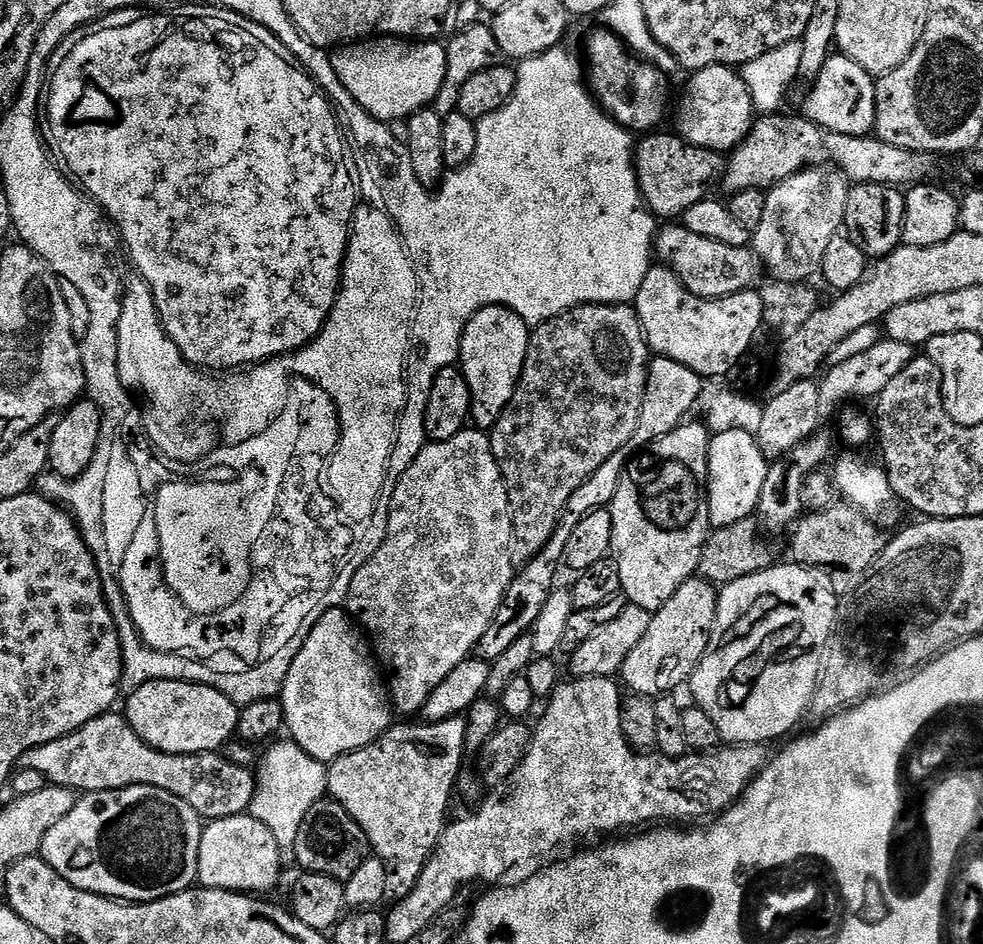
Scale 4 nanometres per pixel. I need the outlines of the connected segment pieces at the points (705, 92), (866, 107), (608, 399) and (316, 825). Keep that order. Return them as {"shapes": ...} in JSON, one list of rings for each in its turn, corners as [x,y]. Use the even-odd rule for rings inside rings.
{"shapes":[[[[723,64],[706,67],[691,75],[688,90],[680,104],[679,135],[699,148],[730,152],[748,136],[756,118],[751,92],[739,71]]],[[[829,56],[822,74],[811,81],[808,97],[804,100],[803,115],[812,123],[834,134],[870,136],[876,131],[876,80],[849,56]]],[[[581,304],[579,308],[571,308],[570,311],[564,312],[561,316],[555,316],[553,320],[548,320],[545,324],[535,325],[528,342],[526,362],[524,363],[524,369],[520,375],[514,398],[510,398],[506,410],[502,410],[498,422],[490,429],[492,453],[500,467],[504,484],[508,487],[508,497],[512,507],[513,565],[523,566],[528,564],[540,553],[542,546],[546,546],[546,542],[550,542],[550,538],[556,529],[556,524],[560,521],[560,516],[563,514],[565,506],[570,502],[570,494],[574,494],[574,490],[578,490],[578,486],[582,486],[582,482],[586,482],[586,478],[590,478],[590,474],[594,474],[594,470],[598,470],[598,466],[602,466],[602,462],[606,462],[606,458],[611,458],[614,454],[623,452],[626,445],[630,442],[630,438],[634,438],[634,430],[638,430],[638,418],[642,410],[642,402],[644,401],[644,387],[648,381],[649,363],[650,349],[648,341],[644,338],[640,319],[632,304]],[[607,332],[612,336],[617,336],[624,343],[625,350],[628,351],[628,361],[625,362],[624,369],[621,372],[615,372],[614,369],[608,368],[606,361],[600,360],[600,339]]],[[[325,798],[306,810],[306,818],[302,818],[302,826],[298,826],[298,842],[294,842],[294,854],[295,863],[301,864],[299,867],[303,871],[348,881],[369,858],[370,849],[362,826],[358,826],[358,822],[354,822],[354,818],[342,810],[338,801]]]]}

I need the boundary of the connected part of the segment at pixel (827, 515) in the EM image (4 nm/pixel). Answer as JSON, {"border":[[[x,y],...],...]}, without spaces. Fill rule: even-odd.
{"border":[[[847,502],[839,503],[833,508],[824,508],[821,512],[809,511],[801,515],[790,532],[791,559],[802,568],[828,572],[826,580],[832,591],[837,597],[846,598],[864,581],[873,562],[882,554],[886,536],[880,533],[873,517],[864,515]]]}

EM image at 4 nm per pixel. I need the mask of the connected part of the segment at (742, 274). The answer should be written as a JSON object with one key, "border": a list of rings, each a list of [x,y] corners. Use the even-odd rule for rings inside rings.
{"border":[[[668,222],[654,237],[654,252],[665,265],[694,294],[703,300],[721,300],[739,292],[763,289],[766,269],[762,258],[751,246],[726,246],[726,242],[714,242],[714,238],[701,238],[686,230],[683,223]]]}

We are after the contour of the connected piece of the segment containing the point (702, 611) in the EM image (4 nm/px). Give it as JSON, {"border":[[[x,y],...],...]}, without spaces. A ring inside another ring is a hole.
{"border":[[[693,578],[682,582],[674,598],[670,598],[666,606],[652,613],[650,630],[646,630],[642,642],[634,646],[630,658],[626,658],[624,663],[622,684],[631,695],[659,698],[675,693],[675,688],[683,684],[685,687],[691,681],[692,672],[706,654],[706,646],[712,637],[717,599],[717,589],[711,582]]]}

